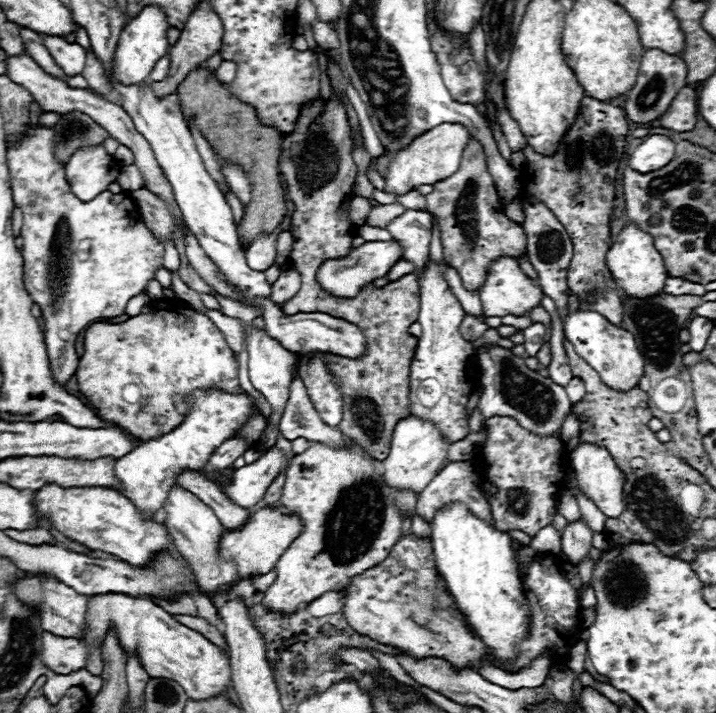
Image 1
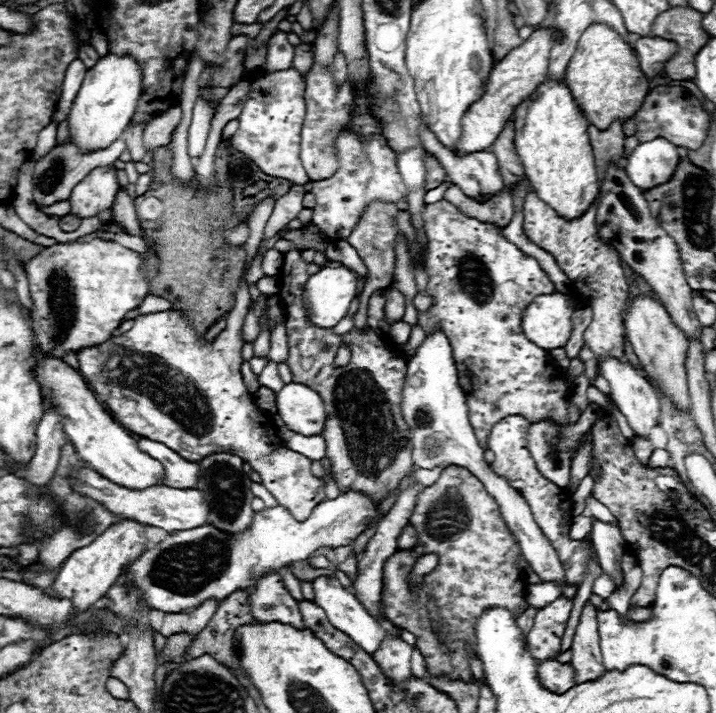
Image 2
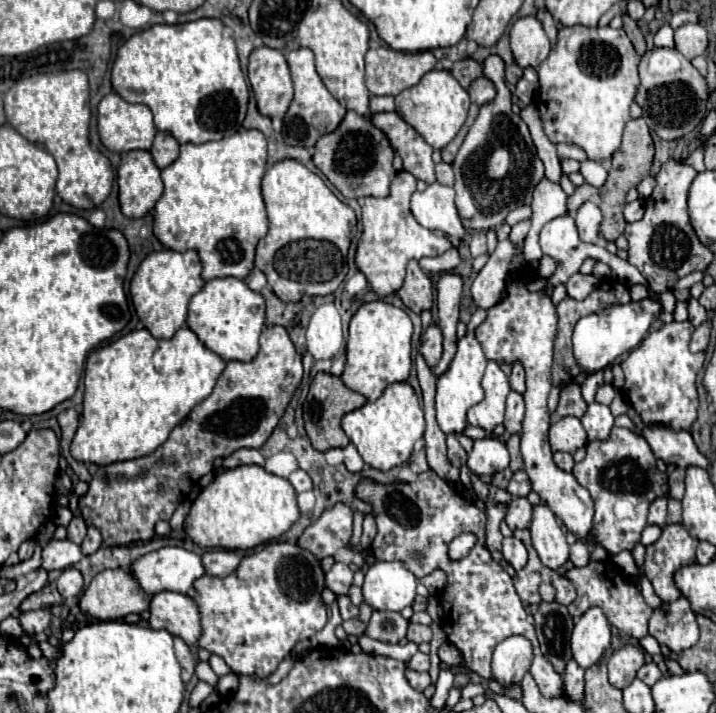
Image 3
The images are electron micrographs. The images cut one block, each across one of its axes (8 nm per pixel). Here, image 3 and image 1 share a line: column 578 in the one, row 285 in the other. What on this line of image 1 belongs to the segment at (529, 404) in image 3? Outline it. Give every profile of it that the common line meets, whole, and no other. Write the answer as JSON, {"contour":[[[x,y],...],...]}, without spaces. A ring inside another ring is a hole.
{"contour":[[[502,258],[498,262],[494,262],[490,266],[490,274],[486,284],[478,290],[478,296],[482,300],[482,308],[486,316],[524,316],[530,310],[534,310],[536,306],[540,306],[542,298],[544,298],[544,290],[542,286],[534,284],[518,266],[518,262],[514,258]]]}

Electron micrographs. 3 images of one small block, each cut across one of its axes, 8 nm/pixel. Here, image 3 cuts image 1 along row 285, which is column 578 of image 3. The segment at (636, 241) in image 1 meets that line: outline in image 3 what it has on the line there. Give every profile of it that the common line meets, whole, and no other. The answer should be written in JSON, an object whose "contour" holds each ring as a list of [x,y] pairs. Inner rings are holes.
{"contour":[[[594,606],[580,616],[580,620],[572,630],[570,638],[572,656],[582,668],[590,668],[602,658],[608,646],[610,646],[610,624],[606,624],[602,608]]]}

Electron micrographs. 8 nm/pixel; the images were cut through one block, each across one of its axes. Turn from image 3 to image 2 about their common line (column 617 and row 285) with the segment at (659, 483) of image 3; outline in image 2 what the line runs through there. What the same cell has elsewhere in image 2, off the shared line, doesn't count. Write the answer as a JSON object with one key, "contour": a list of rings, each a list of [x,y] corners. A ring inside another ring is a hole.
{"contour":[[[448,200],[428,204],[422,216],[430,240],[426,256],[426,272],[428,272],[426,292],[434,296],[434,306],[428,314],[420,314],[418,322],[426,332],[430,332],[434,324],[438,324],[448,336],[454,362],[458,366],[460,384],[466,390],[470,424],[474,428],[474,434],[478,436],[480,446],[486,450],[486,438],[492,424],[496,424],[506,416],[520,414],[530,422],[538,422],[542,418],[554,418],[566,424],[568,422],[566,398],[570,394],[570,388],[564,382],[564,372],[560,374],[560,370],[554,370],[550,352],[532,344],[520,328],[522,310],[534,300],[534,296],[554,292],[554,284],[550,282],[548,274],[540,268],[536,258],[526,256],[520,248],[508,242],[502,234],[502,228],[466,216]]]}

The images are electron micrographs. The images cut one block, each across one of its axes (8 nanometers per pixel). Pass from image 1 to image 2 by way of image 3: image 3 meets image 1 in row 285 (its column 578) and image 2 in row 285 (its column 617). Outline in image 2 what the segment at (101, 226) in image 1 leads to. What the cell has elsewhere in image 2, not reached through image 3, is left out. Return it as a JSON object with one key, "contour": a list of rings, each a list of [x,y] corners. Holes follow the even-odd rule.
{"contour":[[[94,238],[90,242],[72,240],[46,246],[40,254],[30,258],[30,262],[26,264],[26,274],[30,282],[30,296],[34,302],[30,320],[36,334],[36,344],[44,354],[62,360],[68,352],[80,352],[82,348],[106,342],[120,326],[120,320],[124,320],[126,312],[134,310],[150,290],[150,282],[144,274],[144,258],[118,242],[102,238]]]}

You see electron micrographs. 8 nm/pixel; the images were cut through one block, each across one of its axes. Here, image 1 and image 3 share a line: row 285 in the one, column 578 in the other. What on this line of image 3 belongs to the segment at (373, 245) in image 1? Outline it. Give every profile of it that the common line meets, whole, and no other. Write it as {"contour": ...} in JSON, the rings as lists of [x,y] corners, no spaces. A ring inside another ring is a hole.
{"contour":[[[650,298],[642,302],[630,302],[624,306],[610,306],[602,312],[594,312],[590,316],[584,316],[576,322],[572,342],[574,342],[574,358],[582,372],[596,374],[604,370],[608,364],[612,364],[620,354],[626,350],[636,348],[644,334],[648,332],[650,324],[654,322],[654,314],[660,310],[660,304],[652,302]]]}

